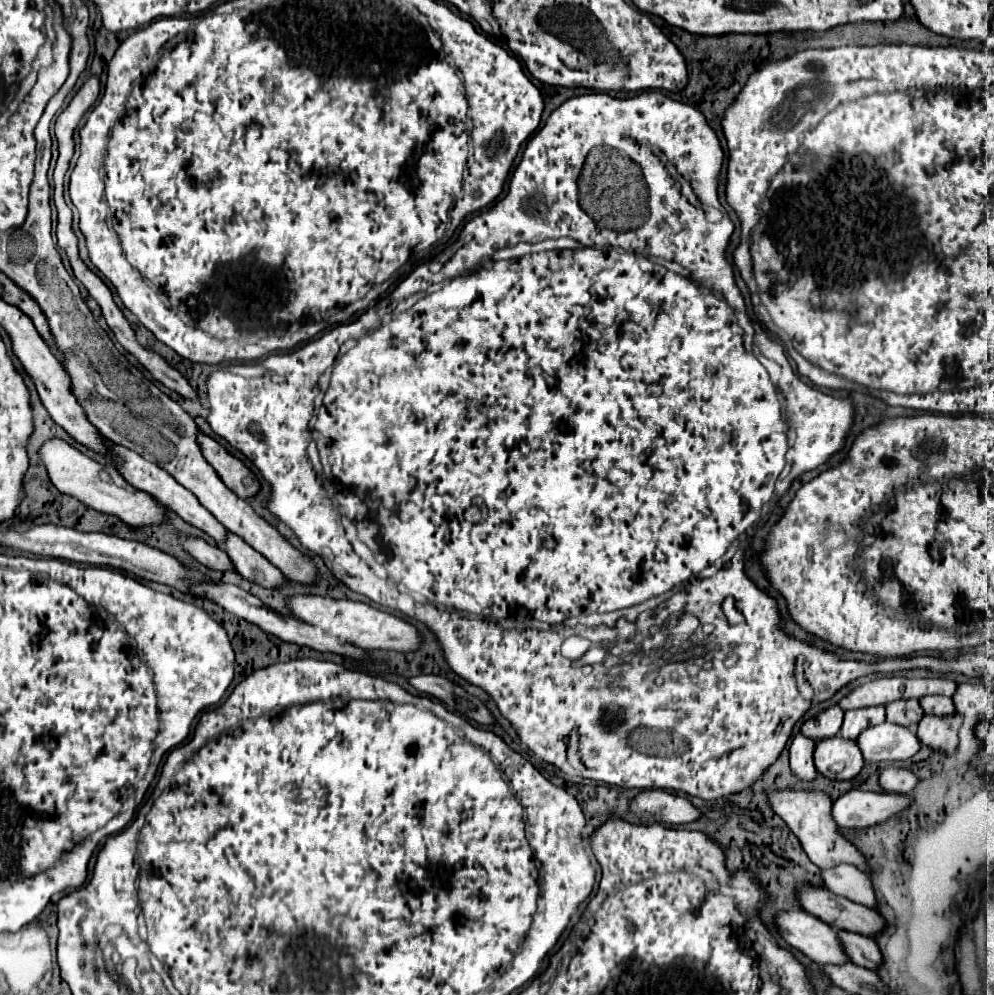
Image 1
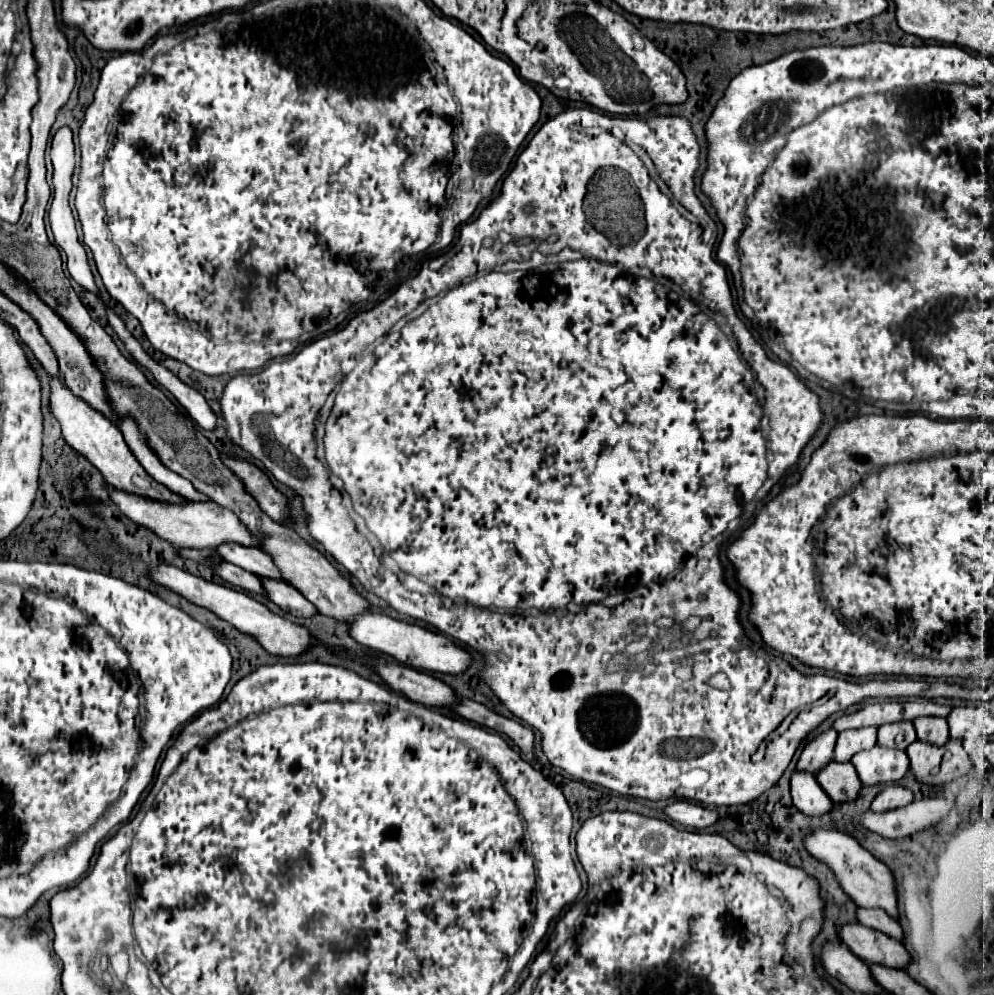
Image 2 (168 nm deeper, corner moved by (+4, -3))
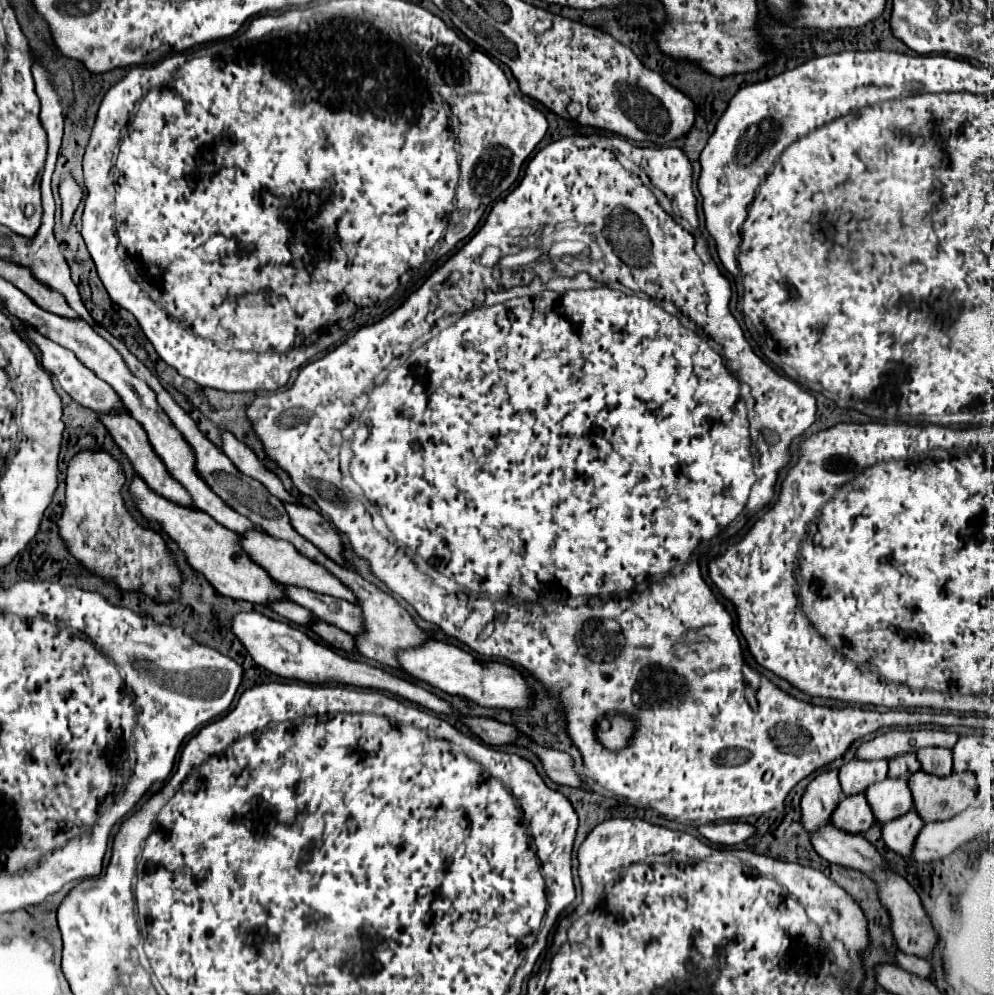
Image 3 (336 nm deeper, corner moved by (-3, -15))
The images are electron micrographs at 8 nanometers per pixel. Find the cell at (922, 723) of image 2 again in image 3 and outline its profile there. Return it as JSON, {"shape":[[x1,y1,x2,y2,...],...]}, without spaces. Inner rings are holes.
{"shape":[[922,747,918,749,918,761,922,769,934,775,950,775,952,773,952,751,944,747]]}

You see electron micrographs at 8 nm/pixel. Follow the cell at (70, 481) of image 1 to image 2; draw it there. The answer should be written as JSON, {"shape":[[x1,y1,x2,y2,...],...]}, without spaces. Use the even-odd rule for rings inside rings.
{"shape":[[111,489,111,499,115,505,135,523,149,527,165,541,173,543,175,547,195,547,195,549,215,549,223,543,237,543,243,547,257,547,261,549,261,543,257,537,253,537,247,527,237,519,237,515,213,501,209,503,193,503,187,505,167,505,167,503,153,503,145,497,137,497,131,493,123,493,117,489]]}

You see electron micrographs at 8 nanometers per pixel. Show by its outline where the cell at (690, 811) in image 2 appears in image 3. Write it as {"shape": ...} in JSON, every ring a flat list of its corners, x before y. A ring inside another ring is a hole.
{"shape":[[726,821,726,823,700,825,698,833,718,845,736,845,736,843,742,843,748,837,752,837,754,827,748,823,740,823,740,821]]}

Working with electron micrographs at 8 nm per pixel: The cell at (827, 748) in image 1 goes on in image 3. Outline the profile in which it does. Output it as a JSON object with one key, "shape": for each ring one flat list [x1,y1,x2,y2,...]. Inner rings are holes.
{"shape":[[862,793,842,797,842,801,836,807,836,813,832,813,832,823,838,829,852,831,852,833,862,833,874,823,872,809]]}

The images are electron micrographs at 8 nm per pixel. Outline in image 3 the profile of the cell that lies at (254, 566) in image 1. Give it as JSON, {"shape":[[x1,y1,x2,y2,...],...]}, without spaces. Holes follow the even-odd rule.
{"shape":[[316,617,312,619,310,629,316,635,320,635,326,643,330,643,334,647,340,647,340,649,346,649,346,651,354,651,354,641,346,631,340,631,338,627,332,627,330,623,324,623,322,619,316,619]]}

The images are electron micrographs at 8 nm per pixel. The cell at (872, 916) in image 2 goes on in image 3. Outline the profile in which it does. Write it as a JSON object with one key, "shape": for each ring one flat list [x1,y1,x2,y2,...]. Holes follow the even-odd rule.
{"shape":[[896,951,896,963,902,969,906,969,906,971,910,971,914,975,920,975,920,977,930,977,930,971,932,971,932,967,930,967,930,963,926,959,916,957,916,955,908,955,904,951]]}

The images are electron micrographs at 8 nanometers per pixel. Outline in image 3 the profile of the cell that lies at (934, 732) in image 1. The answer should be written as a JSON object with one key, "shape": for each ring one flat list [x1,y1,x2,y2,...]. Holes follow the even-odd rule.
{"shape":[[920,769,910,775,908,785,914,797,914,809,920,813,924,821,936,821,936,819,942,821,942,819,950,819,958,815,962,809,966,809,974,801,978,793,976,777,970,773,956,773,956,771,950,773,948,777,938,777,938,775,932,775]]}

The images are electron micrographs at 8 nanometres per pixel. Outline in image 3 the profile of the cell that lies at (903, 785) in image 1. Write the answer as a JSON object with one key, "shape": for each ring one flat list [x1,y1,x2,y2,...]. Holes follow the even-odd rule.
{"shape":[[912,809,908,813,904,813,902,817,892,819,886,825,882,825,882,839,892,851,896,851,904,857,910,857,914,839,918,835,918,831,922,829,922,825,924,825,922,817]]}

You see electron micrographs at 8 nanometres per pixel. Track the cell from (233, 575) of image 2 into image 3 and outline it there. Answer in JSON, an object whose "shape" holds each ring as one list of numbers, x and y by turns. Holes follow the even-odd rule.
{"shape":[[288,599,270,601,268,607,270,607,274,613,278,613,278,615,282,615,282,617,286,617,288,621,298,623,298,625,308,625,308,623,312,621,312,617,314,617,310,611,306,611,304,607,300,607,298,603,292,603,292,601,288,601]]}

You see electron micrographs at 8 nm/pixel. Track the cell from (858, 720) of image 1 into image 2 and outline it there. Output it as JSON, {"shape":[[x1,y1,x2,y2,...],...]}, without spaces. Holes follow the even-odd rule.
{"shape":[[863,727,861,731,843,731,837,739,835,745,835,761,845,763,851,761,851,757,857,751,865,751,871,749,877,743,877,729,873,727]]}

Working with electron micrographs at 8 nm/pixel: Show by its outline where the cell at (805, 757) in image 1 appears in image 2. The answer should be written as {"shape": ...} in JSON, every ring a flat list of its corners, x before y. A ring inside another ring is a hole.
{"shape":[[795,771,791,777,791,797,795,807,809,817,821,817,833,809,833,801,827,797,813,775]]}

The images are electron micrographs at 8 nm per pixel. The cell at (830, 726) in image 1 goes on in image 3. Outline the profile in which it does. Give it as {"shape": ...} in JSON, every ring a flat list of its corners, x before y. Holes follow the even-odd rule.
{"shape":[[826,769,818,773,806,787,802,795,802,823,806,831,814,831,824,821,830,819,832,811,840,801,840,783,838,783,838,769]]}

